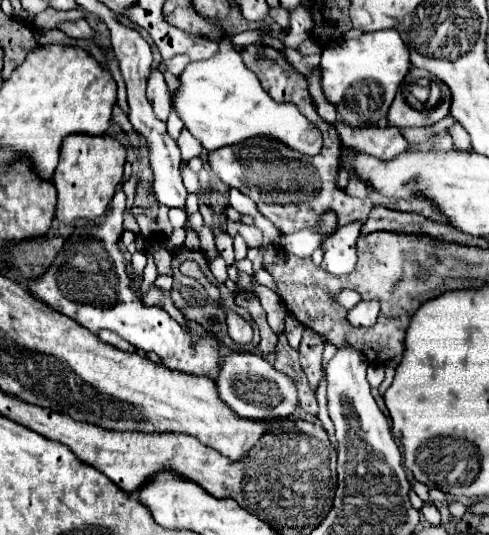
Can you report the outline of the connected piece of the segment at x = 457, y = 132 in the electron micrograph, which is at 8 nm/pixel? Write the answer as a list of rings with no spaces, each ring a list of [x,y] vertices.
[[[458,122],[454,126],[450,126],[448,132],[450,132],[450,136],[454,140],[454,146],[458,150],[470,150],[470,136],[468,136],[468,132]]]

